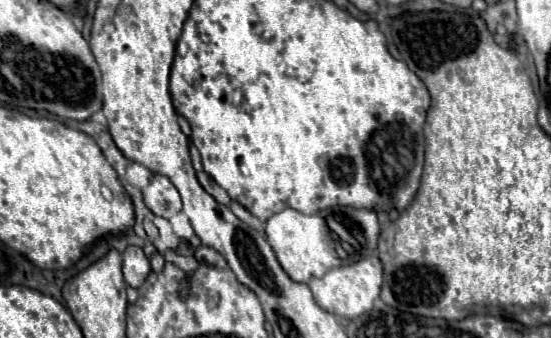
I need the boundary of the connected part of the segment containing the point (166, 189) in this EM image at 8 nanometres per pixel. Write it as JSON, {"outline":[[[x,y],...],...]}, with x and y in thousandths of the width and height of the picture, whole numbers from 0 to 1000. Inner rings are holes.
{"outline":[[[281,515],[274,527],[274,544],[260,562],[260,586],[263,586],[263,609],[285,639],[310,645],[314,633],[328,627],[328,586],[321,556],[310,544],[307,527],[292,515]],[[299,592],[307,598],[307,609],[296,609]]]}

